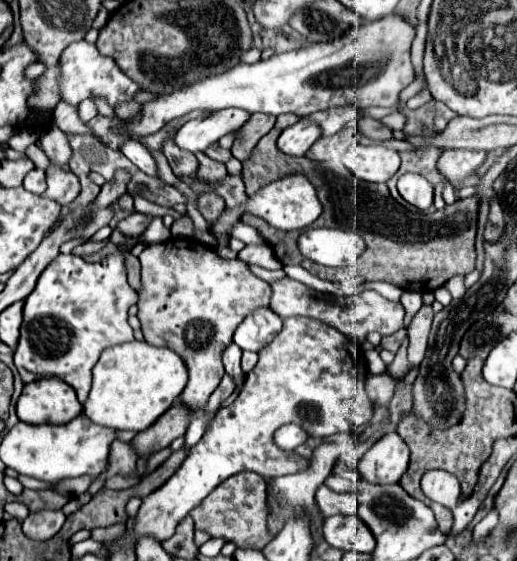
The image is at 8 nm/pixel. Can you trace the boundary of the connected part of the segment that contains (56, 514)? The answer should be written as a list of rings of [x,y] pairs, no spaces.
[[[39,510],[31,512],[23,522],[23,532],[31,540],[49,540],[55,536],[65,522],[65,514],[61,510]]]

